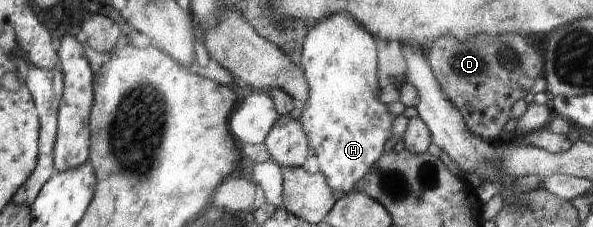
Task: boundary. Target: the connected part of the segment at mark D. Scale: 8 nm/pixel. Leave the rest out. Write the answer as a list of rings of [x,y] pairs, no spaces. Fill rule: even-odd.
[[[481,35],[467,43],[459,43],[451,37],[441,37],[430,47],[427,62],[431,65],[432,74],[449,97],[451,104],[464,118],[470,132],[482,140],[496,143],[501,131],[504,131],[503,127],[508,120],[512,119],[513,104],[528,94],[535,79],[543,73],[544,59],[540,53],[527,42],[527,39],[519,35],[497,35],[497,37]]]

